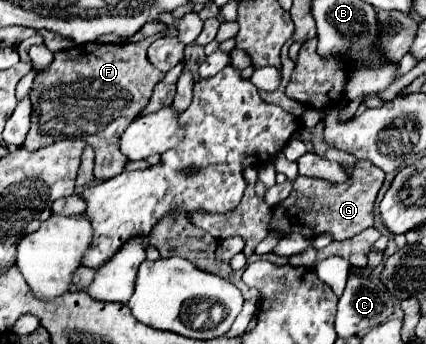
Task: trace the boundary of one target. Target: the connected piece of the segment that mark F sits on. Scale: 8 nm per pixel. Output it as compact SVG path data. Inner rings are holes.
M145 38L133 44L99 44L99 42L87 42L83 46L73 46L71 50L61 50L55 54L53 64L39 72L33 80L33 88L29 92L33 110L31 110L31 130L25 138L23 148L27 150L39 150L43 146L49 146L53 142L65 140L65 138L81 138L95 150L95 178L107 180L123 172L123 152L119 148L121 134L129 126L129 122L149 104L151 92L157 86L157 82L163 80L163 72L153 68L147 60L147 48L155 38ZM115 122L115 134L105 134L109 126Z

